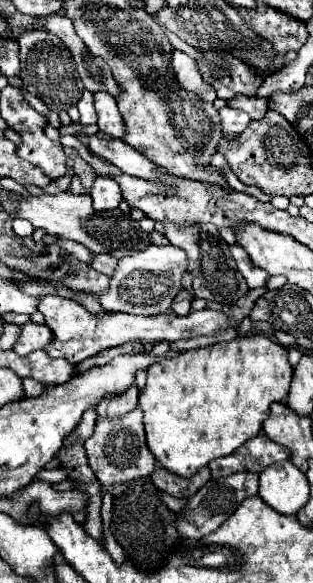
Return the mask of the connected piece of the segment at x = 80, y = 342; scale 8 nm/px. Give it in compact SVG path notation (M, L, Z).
M253 289L253 291L249 291L245 297L241 297L233 305L233 313L231 315L223 315L223 313L211 311L211 309L201 309L201 311L189 313L185 317L179 317L175 313L151 315L151 317L143 317L143 315L121 315L121 313L93 315L93 313L87 313L85 307L81 307L79 303L73 303L71 299L57 297L57 295L45 295L45 297L41 297L37 309L45 315L45 325L53 333L53 341L49 345L45 345L45 353L49 357L69 359L69 363L77 365L83 359L93 357L93 355L97 355L103 349L117 347L117 345L123 345L127 341L159 343L159 341L179 341L179 339L191 339L191 337L201 337L201 335L213 335L217 329L233 327L235 323L239 323L241 319L245 319L247 313L251 311L253 303L265 291L267 289Z

